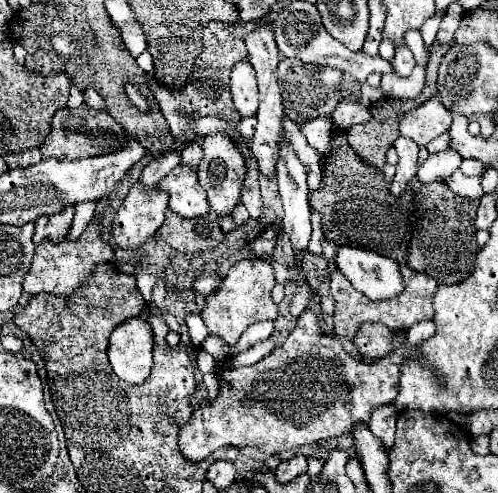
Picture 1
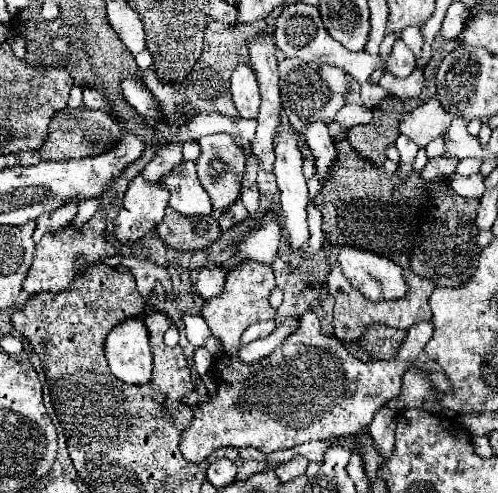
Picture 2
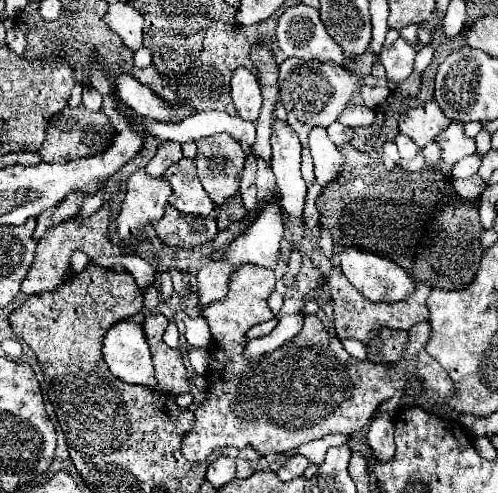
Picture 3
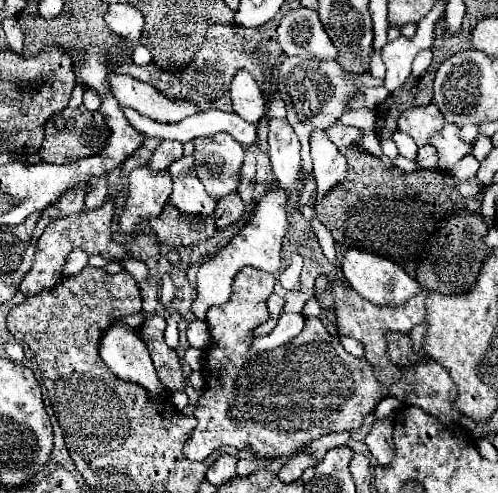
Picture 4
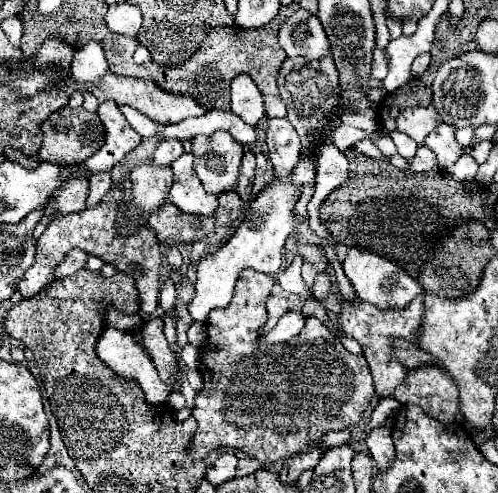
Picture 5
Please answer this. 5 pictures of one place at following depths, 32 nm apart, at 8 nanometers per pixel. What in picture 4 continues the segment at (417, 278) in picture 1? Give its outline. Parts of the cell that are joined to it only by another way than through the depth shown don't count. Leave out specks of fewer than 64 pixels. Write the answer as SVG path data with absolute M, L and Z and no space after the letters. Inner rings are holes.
M338 278L332 280L332 294L336 300L336 318L338 318L338 334L340 336L352 336L358 342L362 342L364 352L366 352L366 360L372 364L376 378L380 380L380 384L384 384L384 388L390 388L392 384L396 384L404 372L398 364L392 364L388 360L388 342L386 342L386 334L390 332L400 332L400 334L410 334L410 330L416 324L424 322L426 316L426 308L424 308L424 300L428 296L428 290L418 292L408 304L402 304L400 308L380 308L374 306L370 302L366 302L360 294L356 294L352 288L344 288L342 282Z

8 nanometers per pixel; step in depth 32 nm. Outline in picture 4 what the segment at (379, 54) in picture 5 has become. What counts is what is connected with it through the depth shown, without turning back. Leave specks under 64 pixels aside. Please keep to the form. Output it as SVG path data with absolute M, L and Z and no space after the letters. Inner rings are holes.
M374 52L374 54L372 54L372 62L370 62L370 74L372 74L374 78L384 78L384 74L386 74L386 66L384 66L384 62L382 62L380 52Z

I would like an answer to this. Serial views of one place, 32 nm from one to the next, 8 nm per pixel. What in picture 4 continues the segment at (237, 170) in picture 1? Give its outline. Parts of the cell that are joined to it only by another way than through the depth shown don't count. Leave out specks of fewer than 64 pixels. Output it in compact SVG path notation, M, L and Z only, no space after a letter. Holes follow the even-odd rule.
M220 132L210 138L196 138L194 158L196 174L210 196L218 200L228 192L238 190L244 148L230 134Z

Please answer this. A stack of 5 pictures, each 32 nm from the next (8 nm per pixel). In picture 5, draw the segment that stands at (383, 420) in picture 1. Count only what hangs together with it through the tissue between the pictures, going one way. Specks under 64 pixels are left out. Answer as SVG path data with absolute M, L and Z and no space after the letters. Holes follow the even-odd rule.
M380 426L380 428L372 430L372 434L366 438L366 446L370 450L370 456L376 462L378 472L388 470L388 466L394 460L394 442L392 442L392 436L390 436L390 428Z

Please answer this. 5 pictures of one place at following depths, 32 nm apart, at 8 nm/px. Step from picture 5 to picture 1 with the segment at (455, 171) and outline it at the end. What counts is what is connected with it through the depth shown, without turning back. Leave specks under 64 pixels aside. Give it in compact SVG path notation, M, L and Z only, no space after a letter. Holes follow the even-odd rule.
M462 160L460 170L466 176L480 176L482 174L482 162L480 160Z

